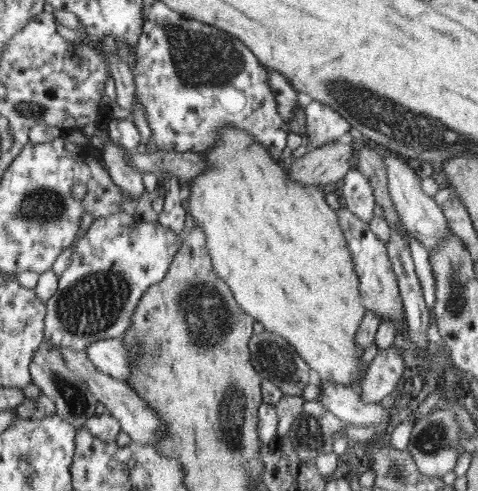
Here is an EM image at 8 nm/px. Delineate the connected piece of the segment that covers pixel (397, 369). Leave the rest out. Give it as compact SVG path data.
M394 344L374 357L360 383L360 400L376 404L393 392L405 370L405 361Z

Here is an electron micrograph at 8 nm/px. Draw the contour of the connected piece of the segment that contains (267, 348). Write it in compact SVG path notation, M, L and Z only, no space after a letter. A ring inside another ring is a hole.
M263 331L256 334L251 341L252 362L255 368L266 380L274 383L283 395L300 395L306 392L306 385L310 374L308 363L302 359L296 349L280 335Z

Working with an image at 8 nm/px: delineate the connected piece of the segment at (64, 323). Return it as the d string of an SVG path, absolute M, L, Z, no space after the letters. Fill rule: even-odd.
M125 212L92 222L86 234L76 241L70 263L59 276L56 292L46 303L46 344L87 352L88 345L96 341L120 339L128 332L143 294L167 276L169 266L183 245L184 235L178 235L158 223L144 222L139 216L131 219Z

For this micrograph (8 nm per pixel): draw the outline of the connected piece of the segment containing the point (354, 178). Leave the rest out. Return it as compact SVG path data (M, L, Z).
M356 168L346 172L341 184L339 198L342 206L348 208L353 214L368 224L375 216L376 201L368 178Z

